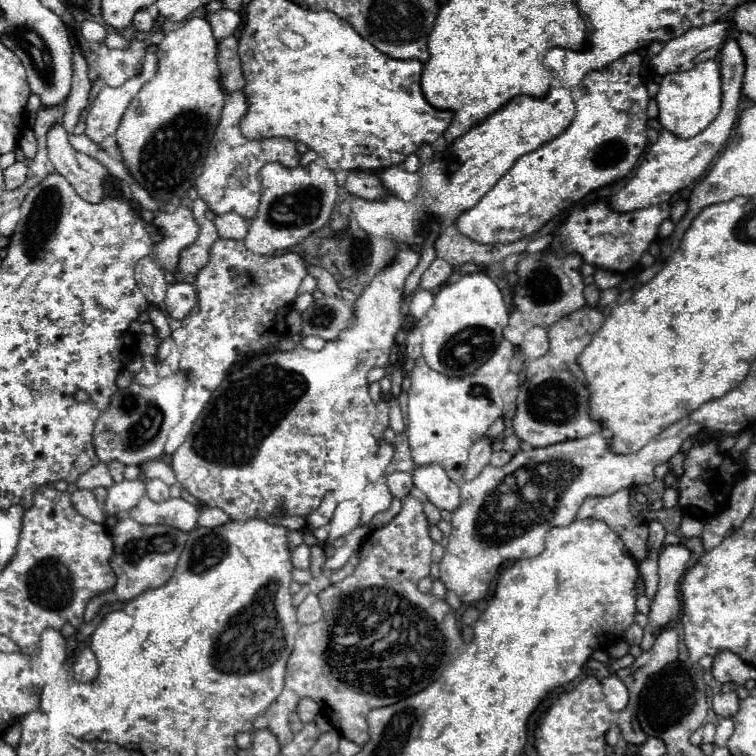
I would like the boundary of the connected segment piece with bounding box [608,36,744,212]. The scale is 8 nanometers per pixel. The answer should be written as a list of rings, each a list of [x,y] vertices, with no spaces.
[[[734,36],[728,40],[728,44],[720,52],[720,70],[722,70],[722,108],[716,120],[712,122],[712,126],[708,126],[702,134],[688,140],[678,138],[666,128],[658,126],[658,132],[660,132],[658,142],[646,150],[642,164],[638,166],[630,182],[608,200],[616,212],[632,212],[638,208],[648,208],[654,204],[668,202],[678,190],[690,186],[696,178],[700,178],[705,173],[708,164],[716,156],[716,152],[728,140],[730,130],[736,122],[736,114],[738,114],[738,100],[742,94],[742,78],[744,78],[744,54]]]

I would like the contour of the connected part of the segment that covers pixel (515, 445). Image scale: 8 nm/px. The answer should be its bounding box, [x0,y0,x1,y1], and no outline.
[492,436,520,454]

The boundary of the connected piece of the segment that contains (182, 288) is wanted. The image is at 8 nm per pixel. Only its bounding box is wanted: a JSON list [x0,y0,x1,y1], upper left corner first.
[162,282,196,320]

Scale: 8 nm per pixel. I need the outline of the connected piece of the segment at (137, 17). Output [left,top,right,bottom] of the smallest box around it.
[132,10,154,32]

